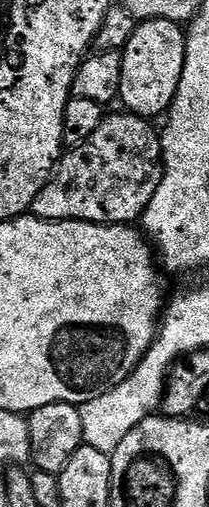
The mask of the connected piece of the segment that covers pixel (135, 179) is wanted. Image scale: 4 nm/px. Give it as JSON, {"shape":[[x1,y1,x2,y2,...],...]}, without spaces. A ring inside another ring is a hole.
{"shape":[[121,113,122,115,107,114,100,121,100,129,96,129,96,133,92,133,92,137,88,137,88,141,71,146,69,150,63,154,58,161,58,166,50,180,44,185,44,189,36,197,32,208,33,218,47,219,50,223,59,223,60,221,68,221,75,219,76,221,84,221,85,223,124,223,134,225,142,218,142,214,148,209,148,205,152,201,152,197,156,193,156,189,162,184,162,136,159,128,154,128,155,124,149,119,141,119,139,115,131,115,129,113]]}

